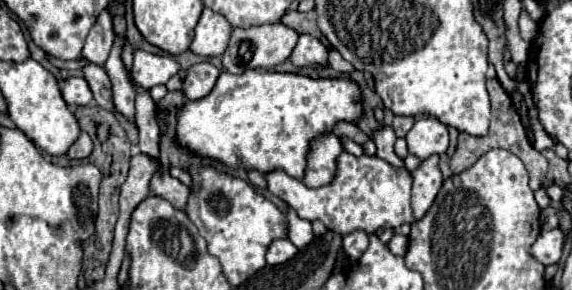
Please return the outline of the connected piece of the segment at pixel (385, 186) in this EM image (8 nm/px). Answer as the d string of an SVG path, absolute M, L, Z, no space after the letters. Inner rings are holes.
M342 152L338 158L338 174L332 184L322 188L308 188L300 180L290 178L284 170L276 168L264 174L268 190L282 198L304 220L322 220L326 228L346 236L352 230L366 230L368 234L378 228L400 228L404 222L414 222L410 208L412 176L406 170L396 170L378 156L354 156Z

